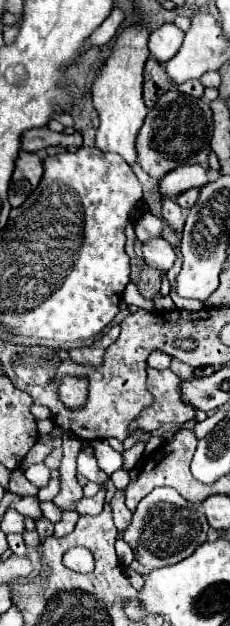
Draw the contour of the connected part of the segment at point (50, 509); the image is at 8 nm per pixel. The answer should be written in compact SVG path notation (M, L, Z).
M52 501L40 502L40 509L44 517L53 524L61 519L61 509L59 509Z

